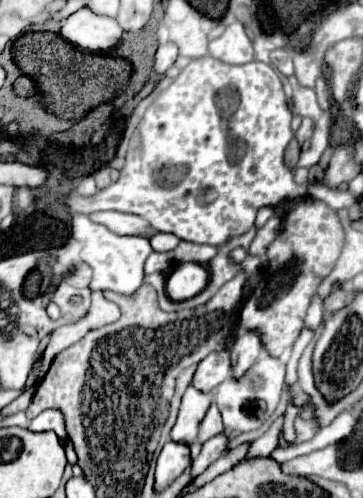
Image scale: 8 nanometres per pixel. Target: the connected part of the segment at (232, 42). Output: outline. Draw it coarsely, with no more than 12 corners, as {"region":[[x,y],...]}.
{"region":[[241,22],[209,44],[227,64],[253,60],[253,44]]}

